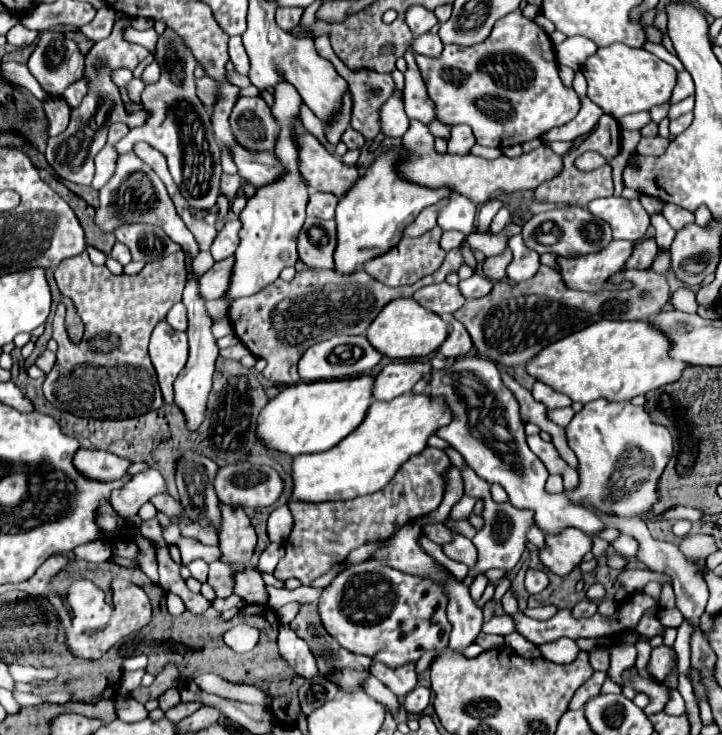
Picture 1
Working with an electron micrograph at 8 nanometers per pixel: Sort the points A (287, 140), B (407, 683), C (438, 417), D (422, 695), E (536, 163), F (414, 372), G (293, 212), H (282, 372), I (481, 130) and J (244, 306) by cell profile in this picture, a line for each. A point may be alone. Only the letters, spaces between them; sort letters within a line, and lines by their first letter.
A G
B
C
D
E
F
H J
I

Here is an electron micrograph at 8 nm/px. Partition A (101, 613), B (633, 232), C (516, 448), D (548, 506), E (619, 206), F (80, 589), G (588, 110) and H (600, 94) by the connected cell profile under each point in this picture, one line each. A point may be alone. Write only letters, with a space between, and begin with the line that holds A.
A F
B E
C D
G
H

